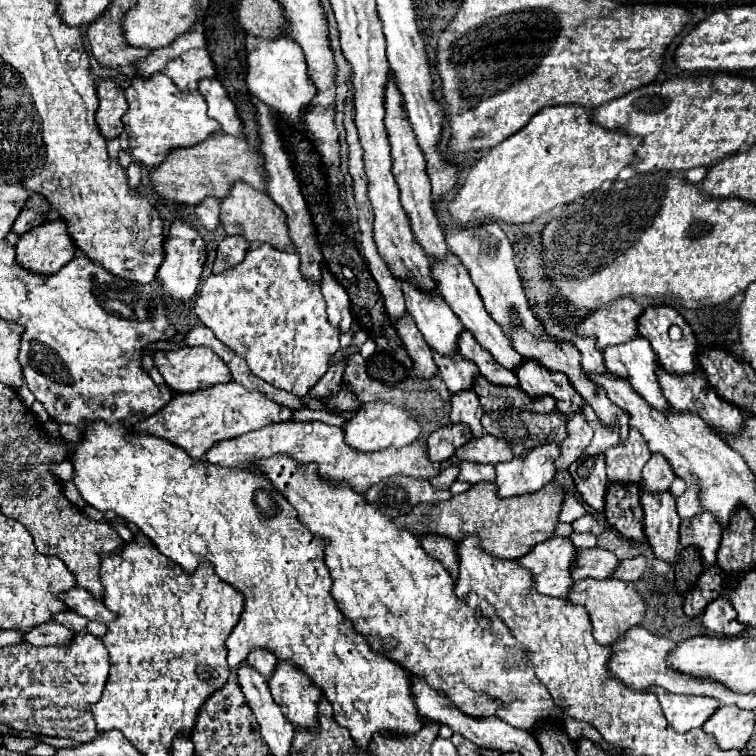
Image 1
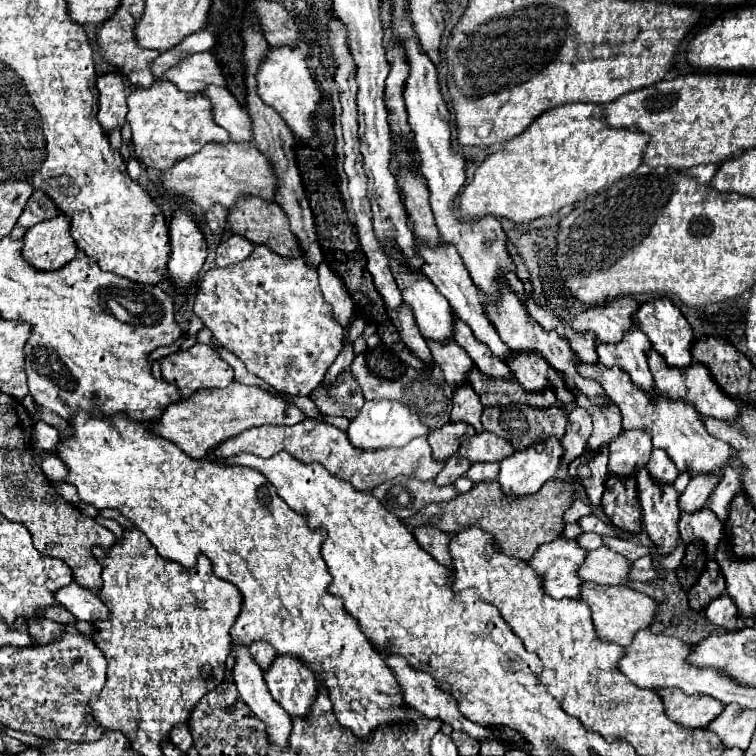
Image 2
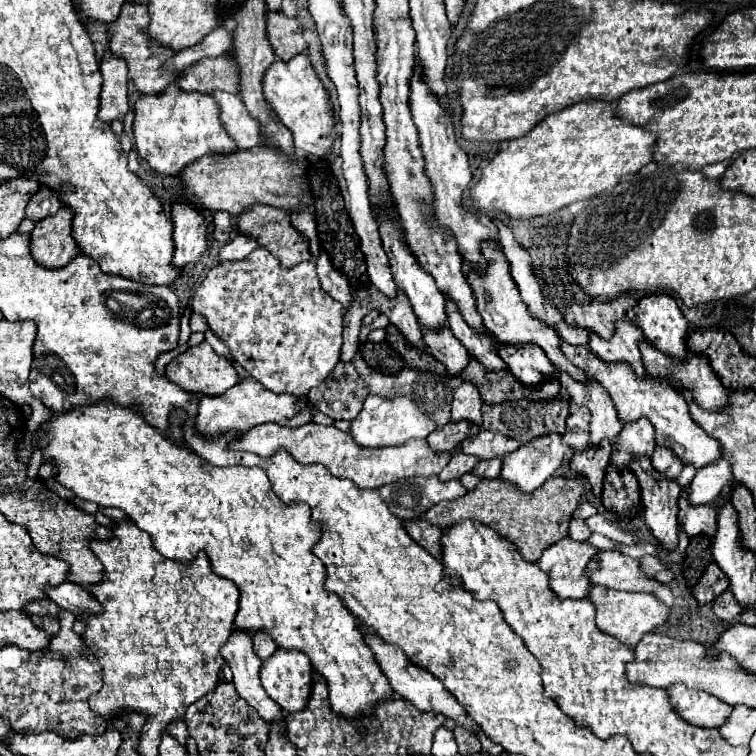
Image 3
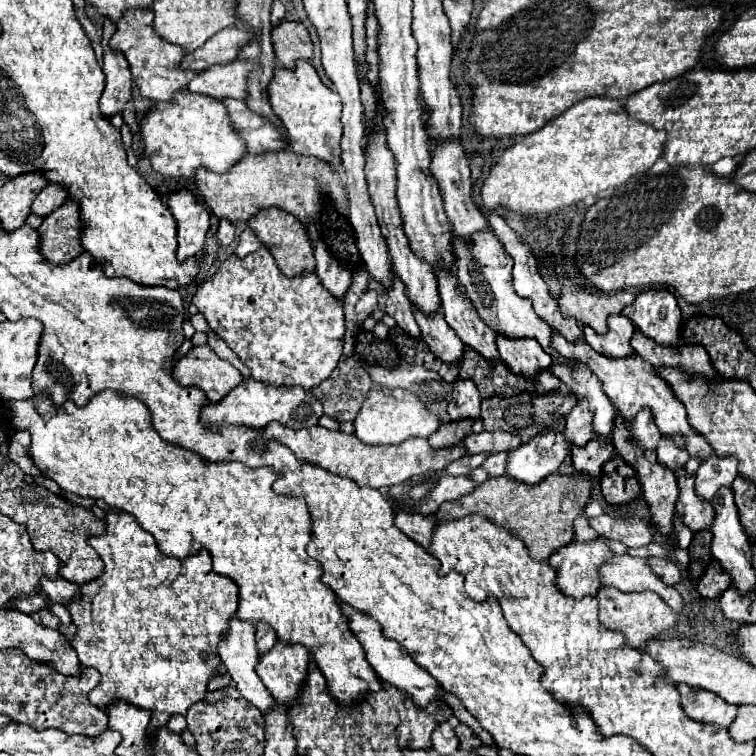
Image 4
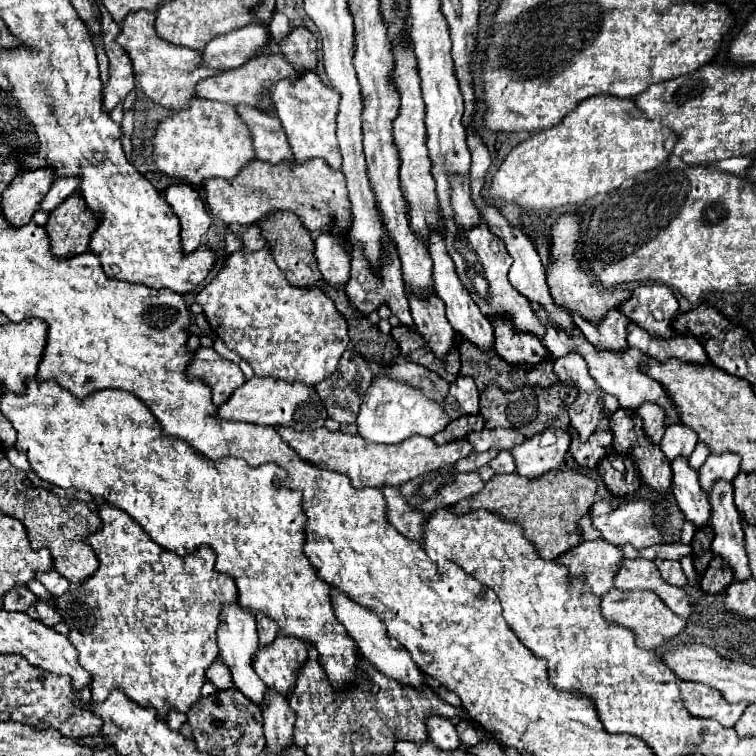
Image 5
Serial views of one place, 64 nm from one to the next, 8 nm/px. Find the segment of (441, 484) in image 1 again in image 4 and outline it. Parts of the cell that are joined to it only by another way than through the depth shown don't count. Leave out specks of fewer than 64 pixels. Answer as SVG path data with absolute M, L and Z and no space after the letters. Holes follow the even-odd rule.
M466 454L464 458L458 458L456 462L452 462L450 466L446 466L446 472L452 474L452 476L462 476L462 474L470 474L474 468L478 468L484 460L488 458L488 454L476 454L476 456L470 456Z

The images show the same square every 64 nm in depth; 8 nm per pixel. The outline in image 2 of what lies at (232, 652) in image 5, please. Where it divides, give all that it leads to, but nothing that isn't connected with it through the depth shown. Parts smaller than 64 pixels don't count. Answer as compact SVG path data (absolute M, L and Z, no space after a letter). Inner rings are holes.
M246 646L234 650L234 660L236 662L234 662L232 676L242 700L262 722L266 722L266 732L270 742L276 746L288 746L292 720L286 714L286 710L280 708L278 702L270 696L266 682L262 678L264 672L260 670L260 666L256 666Z

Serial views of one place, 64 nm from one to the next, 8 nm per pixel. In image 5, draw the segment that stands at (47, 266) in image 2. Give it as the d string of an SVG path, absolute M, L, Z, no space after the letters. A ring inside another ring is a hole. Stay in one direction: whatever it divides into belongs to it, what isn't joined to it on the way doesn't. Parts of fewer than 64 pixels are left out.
M80 192L68 196L56 210L52 210L46 230L52 252L58 258L70 258L88 250L90 236L98 228L100 218L86 206Z

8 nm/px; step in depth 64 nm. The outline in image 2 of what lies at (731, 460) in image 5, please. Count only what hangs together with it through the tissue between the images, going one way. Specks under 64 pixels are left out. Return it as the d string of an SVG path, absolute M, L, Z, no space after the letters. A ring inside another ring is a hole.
M698 474L690 480L688 488L680 496L680 508L684 512L696 512L706 506L706 500L710 498L712 490L716 488L716 482L720 482L720 474Z

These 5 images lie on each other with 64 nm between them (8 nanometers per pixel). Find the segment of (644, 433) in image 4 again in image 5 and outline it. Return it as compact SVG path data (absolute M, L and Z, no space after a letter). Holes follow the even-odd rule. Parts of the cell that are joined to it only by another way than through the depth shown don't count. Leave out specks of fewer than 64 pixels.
M644 402L638 408L638 414L644 420L646 434L652 438L654 444L660 444L660 440L666 432L666 414L664 414L664 410L660 410L660 406L656 406L654 402Z

